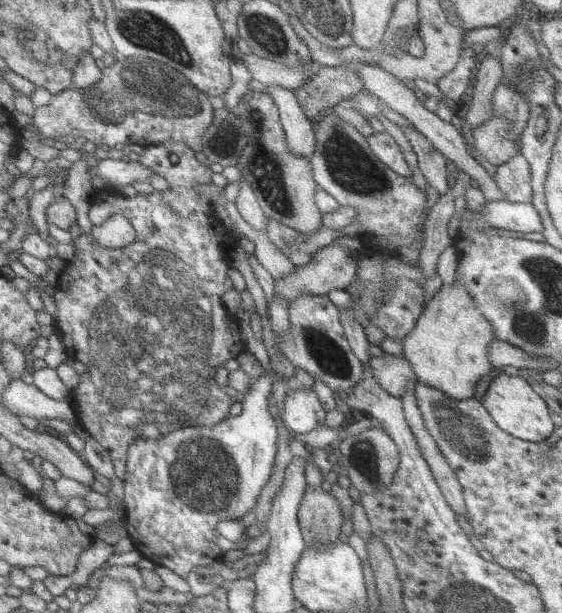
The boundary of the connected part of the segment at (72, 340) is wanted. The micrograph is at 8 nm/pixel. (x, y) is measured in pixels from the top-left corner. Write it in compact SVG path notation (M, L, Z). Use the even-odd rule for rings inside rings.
M166 142L154 143L145 147L137 149L138 163L146 168L152 168L152 173L162 177L168 188L162 191L150 192L150 194L137 194L134 197L126 197L122 194L118 194L110 190L108 187L100 189L98 192L93 192L90 196L90 207L88 218L92 225L98 226L98 224L104 223L112 214L120 215L132 226L134 230L135 240L128 244L126 247L120 249L110 249L98 246L96 241L92 239L91 234L84 233L78 238L72 240L72 259L65 261L64 270L58 275L59 279L54 289L54 305L56 312L52 316L52 322L54 322L54 328L57 336L66 346L66 354L70 352L74 356L74 360L81 362L82 364L88 364L86 370L88 372L82 372L77 376L78 384L74 386L68 395L73 404L73 410L75 410L75 418L77 418L77 425L79 429L86 431L90 439L100 446L108 453L108 458L114 468L115 476L123 479L125 471L125 458L128 447L138 438L145 438L147 435L150 437L160 437L162 434L172 432L173 430L185 429L194 426L212 426L222 422L229 417L228 407L233 403L233 400L226 395L220 387L218 387L213 376L214 371L218 367L222 367L223 363L230 358L236 358L240 350L244 348L245 343L240 339L240 329L238 323L233 314L227 312L226 308L222 306L221 296L225 292L228 292L233 288L230 279L228 278L228 270L230 257L229 247L236 245L235 240L231 237L230 233L217 221L214 217L214 210L209 206L207 200L202 200L198 194L196 194L196 187L200 185L211 184L211 170L209 167L199 164L194 159L193 150L187 148L182 144L175 148L178 157L176 162L170 162L170 154L173 151ZM87 326L108 326L106 334L98 334L94 336L92 328L90 328L90 338L84 338L83 334L87 333Z

